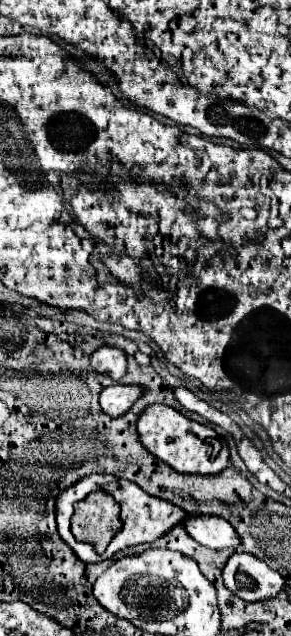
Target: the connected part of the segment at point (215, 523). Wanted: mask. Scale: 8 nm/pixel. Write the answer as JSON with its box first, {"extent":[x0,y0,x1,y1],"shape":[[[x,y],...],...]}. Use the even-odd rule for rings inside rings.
{"extent":[185,515,241,549],"shape":[[[215,515],[189,517],[185,523],[185,529],[197,543],[209,549],[225,549],[225,547],[239,549],[241,547],[239,533],[223,517],[215,517]]]}

